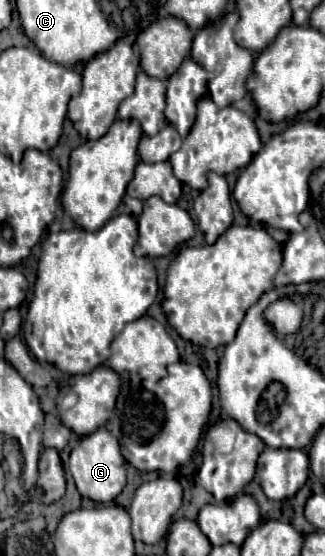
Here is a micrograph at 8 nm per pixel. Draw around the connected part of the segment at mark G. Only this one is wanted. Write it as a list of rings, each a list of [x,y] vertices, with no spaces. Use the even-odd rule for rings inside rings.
[[[106,428],[84,436],[80,444],[70,452],[70,472],[78,492],[94,502],[110,504],[126,486],[126,460],[120,454],[118,440]]]

